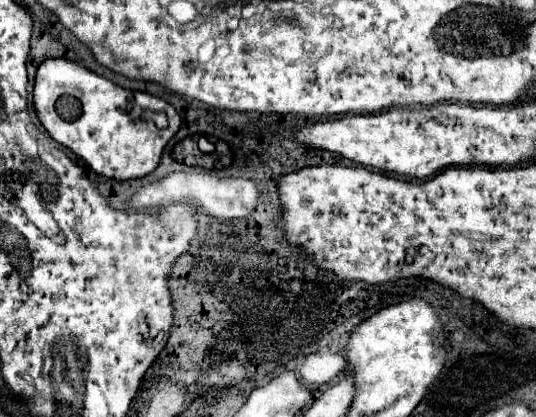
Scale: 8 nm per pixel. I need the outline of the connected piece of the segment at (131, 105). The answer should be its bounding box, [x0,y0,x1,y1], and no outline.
[33,58,181,180]

